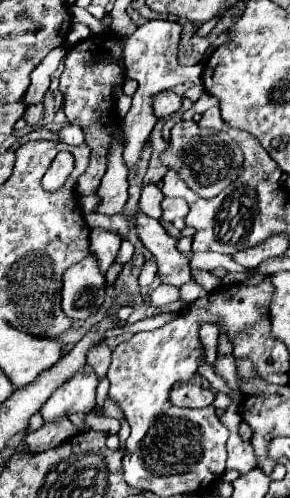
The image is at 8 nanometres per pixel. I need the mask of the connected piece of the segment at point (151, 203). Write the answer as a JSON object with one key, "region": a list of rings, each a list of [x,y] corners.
{"region":[[[148,184],[148,186],[144,186],[144,190],[142,190],[140,208],[142,208],[148,216],[160,220],[160,214],[162,214],[160,202],[162,202],[162,200],[164,200],[164,194],[160,192],[160,188],[158,188],[156,184]]]}

